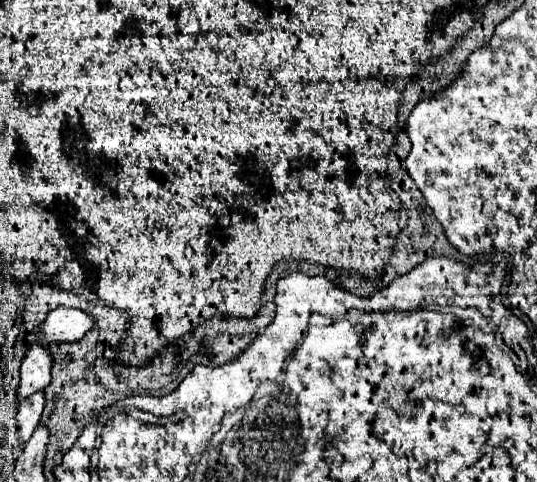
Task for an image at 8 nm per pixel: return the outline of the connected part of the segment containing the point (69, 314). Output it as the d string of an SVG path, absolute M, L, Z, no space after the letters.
M61 306L49 312L39 334L45 336L47 342L75 342L95 328L97 320L91 314L83 312L81 308Z

